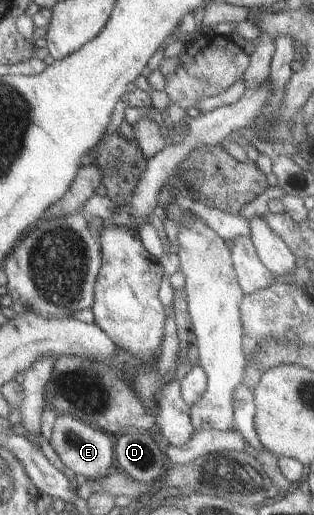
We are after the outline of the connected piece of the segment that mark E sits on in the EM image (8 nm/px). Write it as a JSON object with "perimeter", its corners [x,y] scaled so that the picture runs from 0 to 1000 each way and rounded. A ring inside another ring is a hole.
{"perimeter":[[[185,802],[166,825],[156,852],[159,868],[201,907],[217,907],[236,922],[261,922],[277,932],[331,926],[350,903],[363,901],[360,849],[338,839],[299,833],[274,819],[242,814],[229,804]]]}

